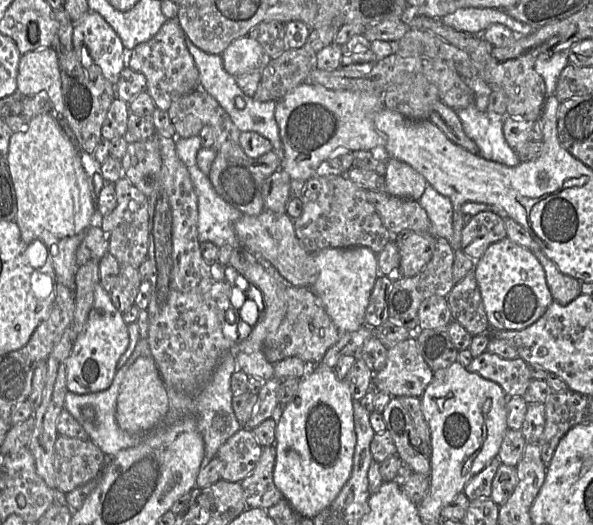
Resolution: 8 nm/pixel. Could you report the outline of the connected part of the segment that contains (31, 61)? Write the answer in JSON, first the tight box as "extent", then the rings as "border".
{"extent":[17,48,64,128],"border":[[[54,48],[38,49],[21,56],[17,73],[17,92],[23,96],[47,96],[52,105],[52,112],[64,128],[62,80],[59,59]]]}

